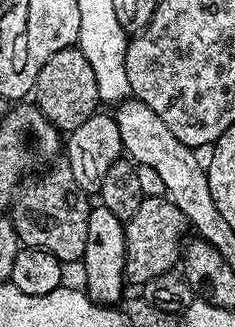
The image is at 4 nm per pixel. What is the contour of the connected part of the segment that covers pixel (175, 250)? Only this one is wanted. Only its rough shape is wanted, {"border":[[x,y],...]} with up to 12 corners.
{"border":[[170,194],[128,221],[128,278],[183,269],[192,219]]}

